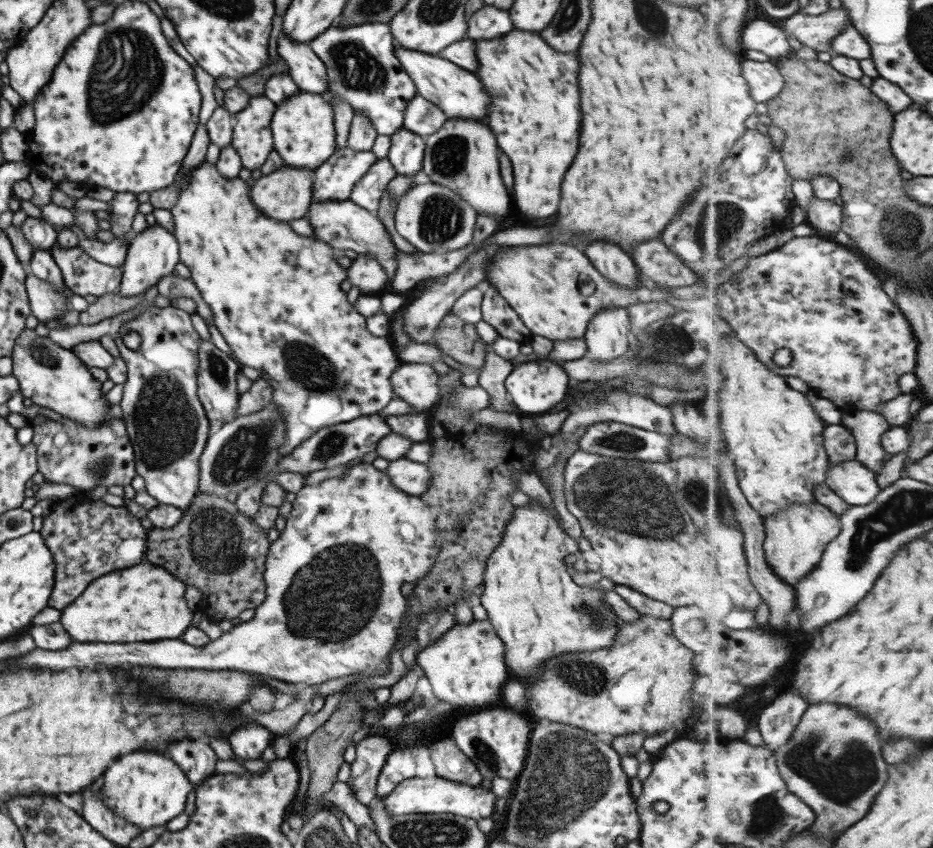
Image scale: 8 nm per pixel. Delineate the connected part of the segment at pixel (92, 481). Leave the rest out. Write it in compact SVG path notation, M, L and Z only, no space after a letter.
M47 411L40 412L31 420L34 432L33 444L37 448L38 470L49 482L70 484L84 493L97 486L128 486L137 475L135 449L129 440L127 428L121 418L88 428L66 416L54 420Z

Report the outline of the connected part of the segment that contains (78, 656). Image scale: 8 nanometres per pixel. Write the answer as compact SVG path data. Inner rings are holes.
M356 462L346 466L345 471L340 476L326 479L318 484L304 485L294 498L291 513L286 519L286 526L269 546L268 556L265 562L265 587L266 598L264 602L255 608L255 615L247 622L241 622L234 625L230 631L223 632L217 640L210 640L202 648L196 648L182 640L158 640L152 644L78 644L74 642L66 650L58 652L48 652L48 650L32 650L22 658L8 660L10 666L14 664L26 664L30 668L54 668L54 670L64 670L64 668L84 668L84 666L100 666L100 664L118 664L118 666L156 666L156 668L200 668L200 670L224 670L224 671L243 671L244 673L278 678L280 681L288 684L320 685L322 682L333 680L334 678L343 678L344 676L359 674L359 672L377 672L379 675L390 673L389 655L397 640L398 627L400 621L406 612L406 598L402 596L400 589L404 582L413 584L424 579L432 566L441 549L440 530L436 523L436 514L432 508L420 498L420 496L410 496L402 492L392 484L388 474L385 471L376 469L372 463Z

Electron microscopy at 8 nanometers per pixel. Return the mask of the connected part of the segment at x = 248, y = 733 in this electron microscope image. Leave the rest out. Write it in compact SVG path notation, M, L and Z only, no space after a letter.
M248 726L242 730L232 732L232 736L228 738L234 754L238 758L245 760L260 759L262 752L272 746L270 742L270 732L266 728L256 728L256 726Z

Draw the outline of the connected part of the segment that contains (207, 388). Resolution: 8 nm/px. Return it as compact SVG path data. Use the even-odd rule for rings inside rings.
M203 339L200 341L200 347L198 347L198 358L200 364L196 374L198 376L197 394L200 402L204 407L208 420L221 420L224 424L226 421L232 420L234 413L238 410L240 394L237 380L242 366L228 352L216 348L212 341Z

